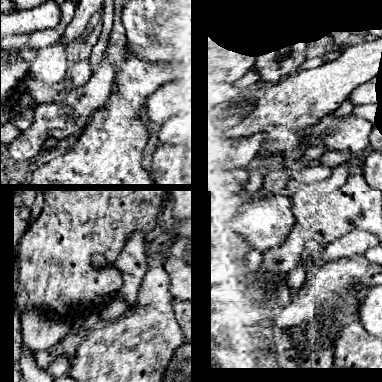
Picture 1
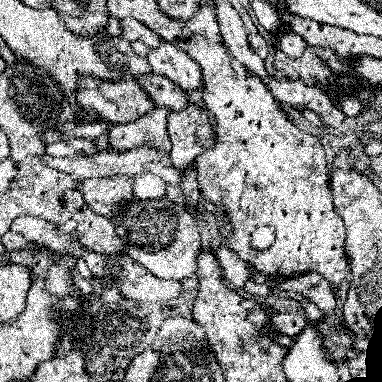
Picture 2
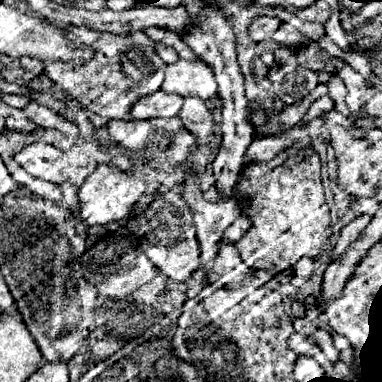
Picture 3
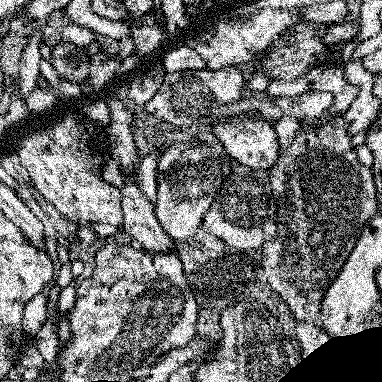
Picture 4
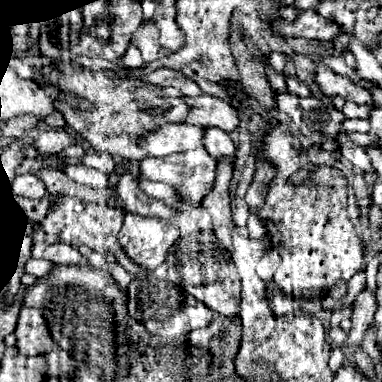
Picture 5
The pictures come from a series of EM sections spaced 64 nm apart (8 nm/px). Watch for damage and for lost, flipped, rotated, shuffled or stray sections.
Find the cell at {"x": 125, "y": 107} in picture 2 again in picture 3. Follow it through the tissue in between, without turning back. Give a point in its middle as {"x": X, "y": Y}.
{"x": 154, "y": 105}

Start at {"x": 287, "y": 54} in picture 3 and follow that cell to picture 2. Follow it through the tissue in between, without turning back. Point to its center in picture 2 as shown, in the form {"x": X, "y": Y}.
{"x": 260, "y": 47}

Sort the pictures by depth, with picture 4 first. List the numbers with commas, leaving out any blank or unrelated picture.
4, 3, 5, 1, 2

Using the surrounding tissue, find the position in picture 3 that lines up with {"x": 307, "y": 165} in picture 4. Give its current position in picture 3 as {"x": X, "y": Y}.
{"x": 46, "y": 219}

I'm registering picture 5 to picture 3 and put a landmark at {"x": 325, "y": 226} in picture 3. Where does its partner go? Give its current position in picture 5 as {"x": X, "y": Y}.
{"x": 351, "y": 248}

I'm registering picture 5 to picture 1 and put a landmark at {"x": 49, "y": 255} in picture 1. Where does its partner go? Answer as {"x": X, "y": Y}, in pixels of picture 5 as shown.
{"x": 338, "y": 253}

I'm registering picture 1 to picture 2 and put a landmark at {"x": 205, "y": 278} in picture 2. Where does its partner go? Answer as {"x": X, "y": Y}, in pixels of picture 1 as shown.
{"x": 161, "y": 296}

